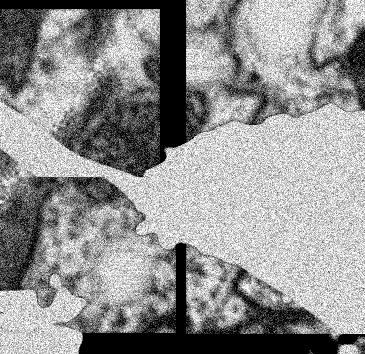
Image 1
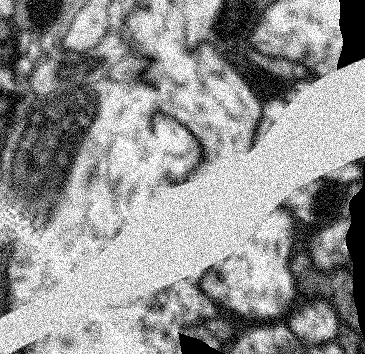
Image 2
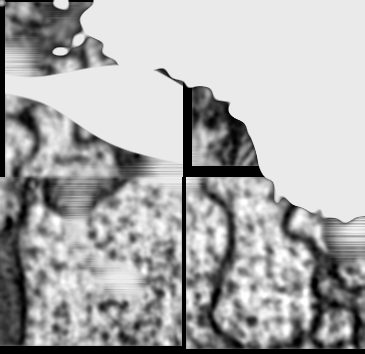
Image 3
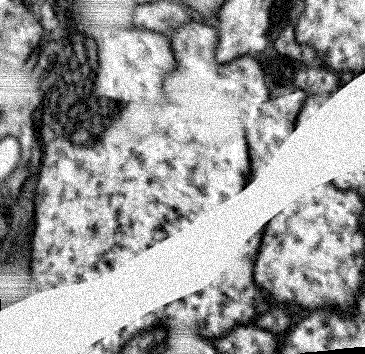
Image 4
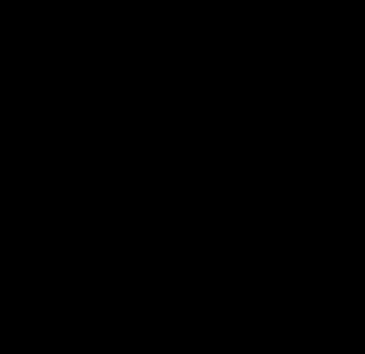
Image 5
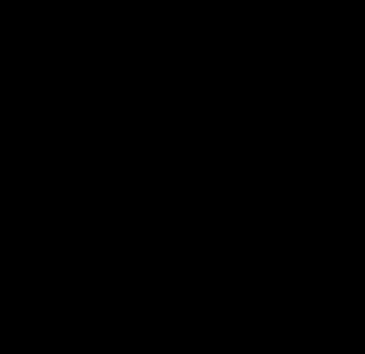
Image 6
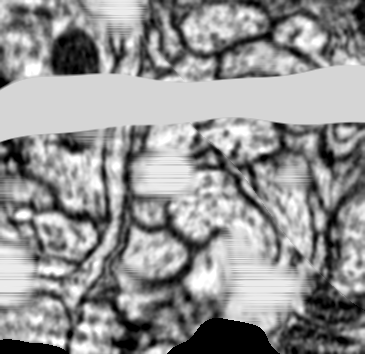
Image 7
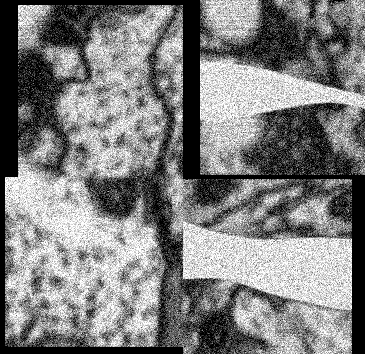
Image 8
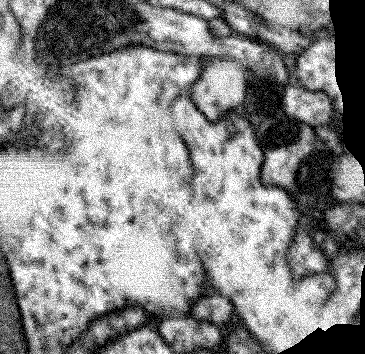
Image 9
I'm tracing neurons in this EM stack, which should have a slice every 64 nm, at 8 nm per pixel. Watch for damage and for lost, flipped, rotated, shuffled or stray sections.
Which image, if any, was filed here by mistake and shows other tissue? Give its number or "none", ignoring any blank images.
7

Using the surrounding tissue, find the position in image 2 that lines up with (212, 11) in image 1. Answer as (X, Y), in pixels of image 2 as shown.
(100, 35)

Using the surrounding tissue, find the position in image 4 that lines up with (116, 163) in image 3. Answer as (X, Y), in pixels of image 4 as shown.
(260, 67)

